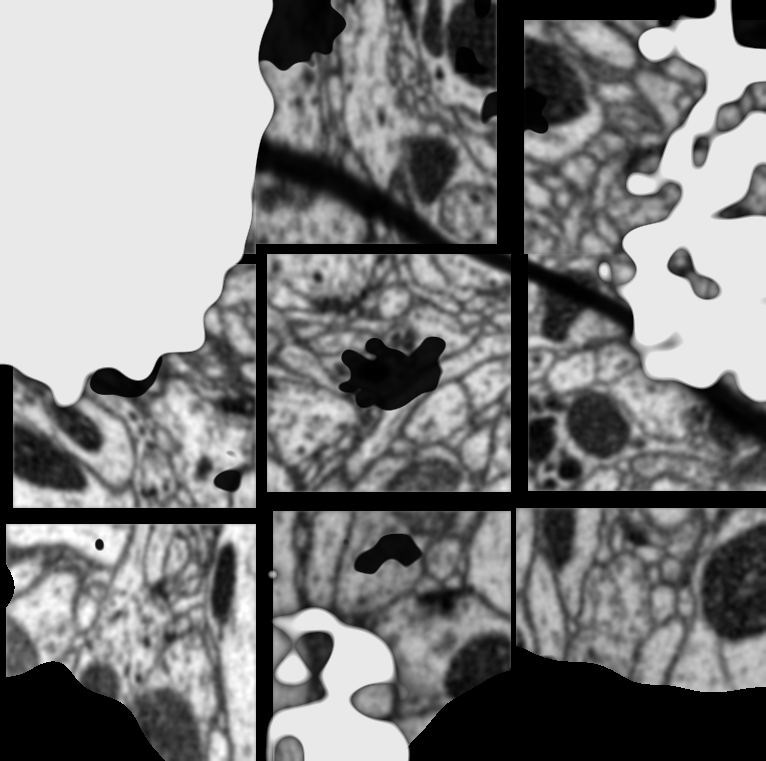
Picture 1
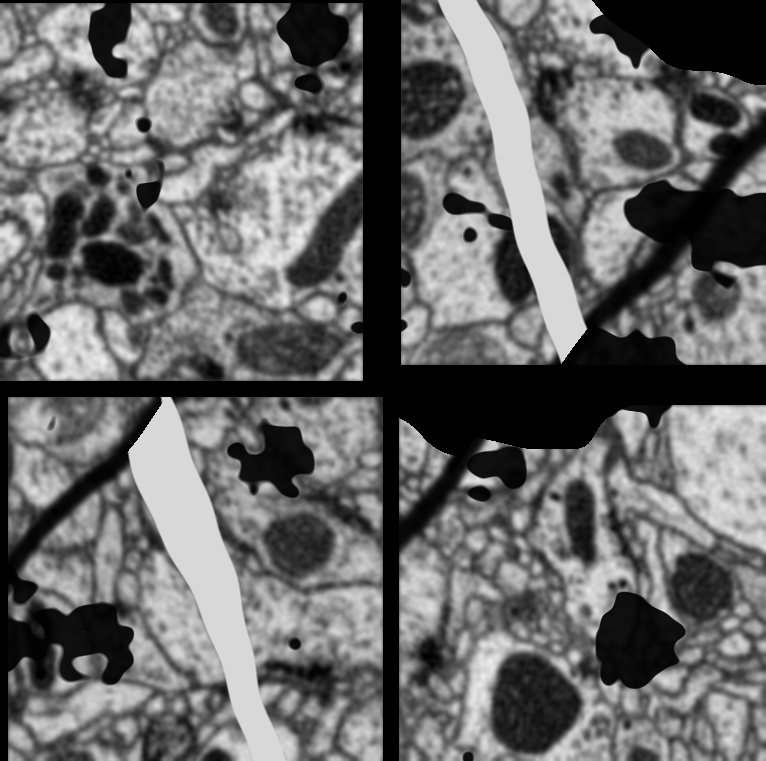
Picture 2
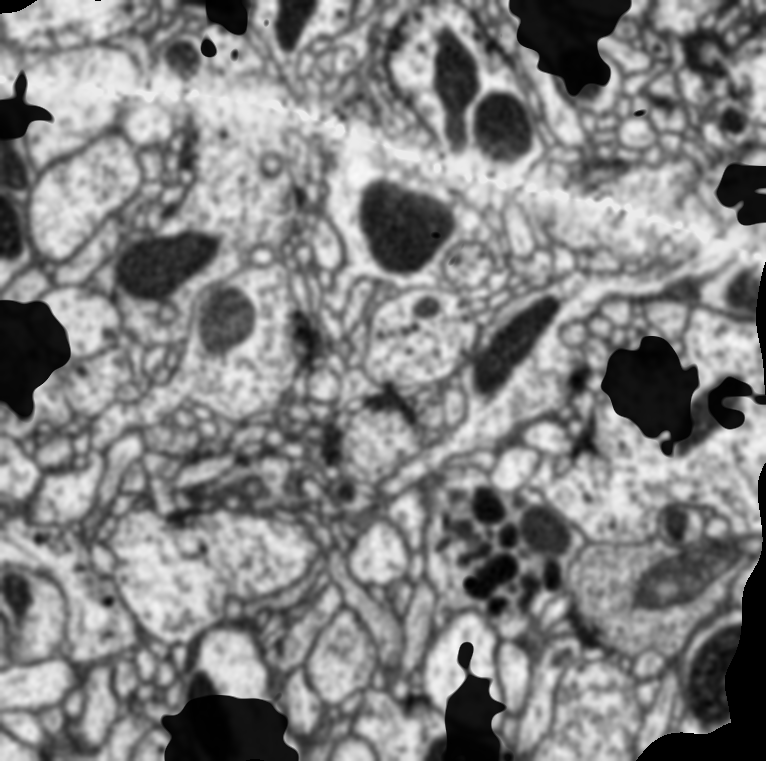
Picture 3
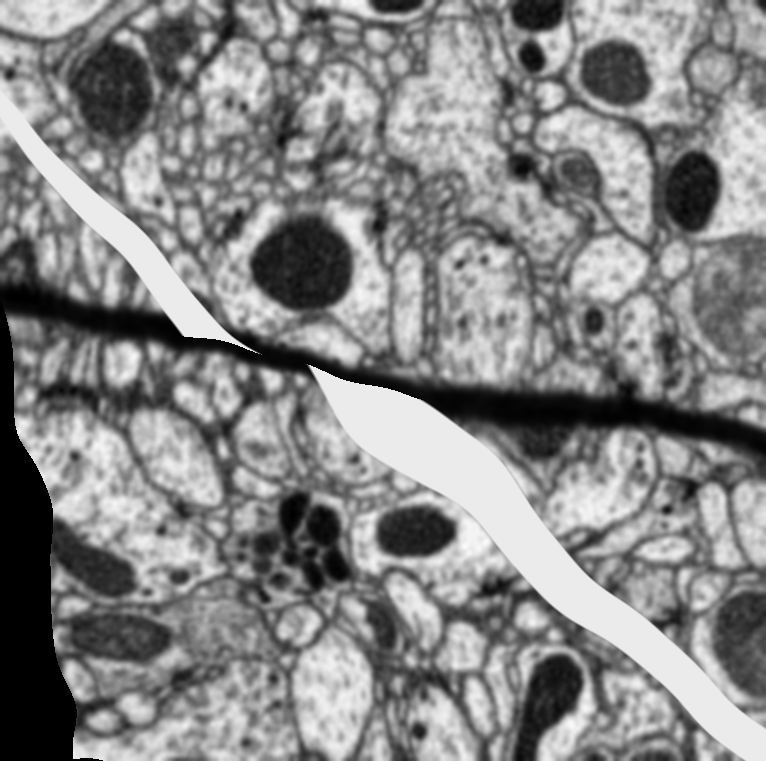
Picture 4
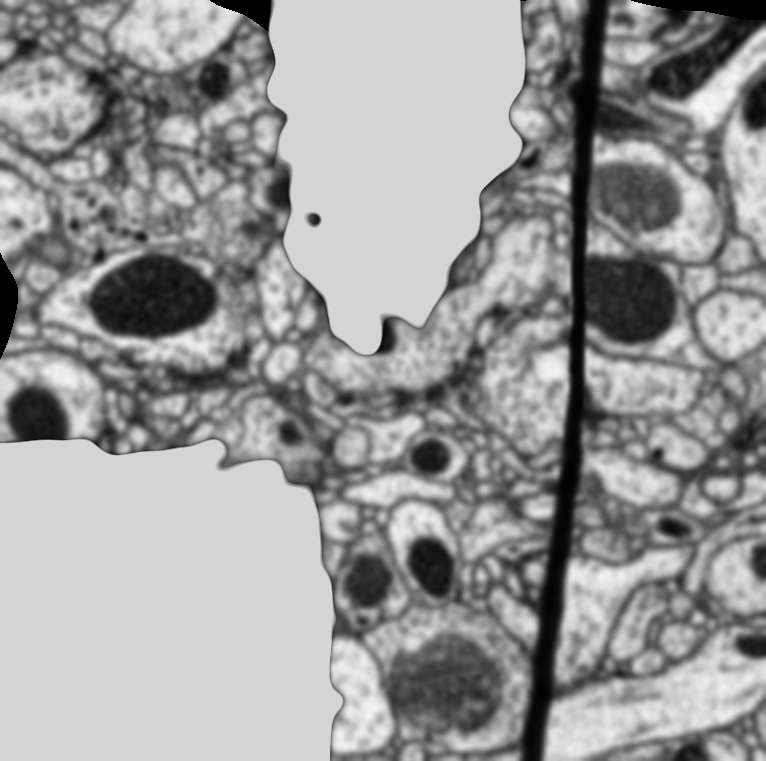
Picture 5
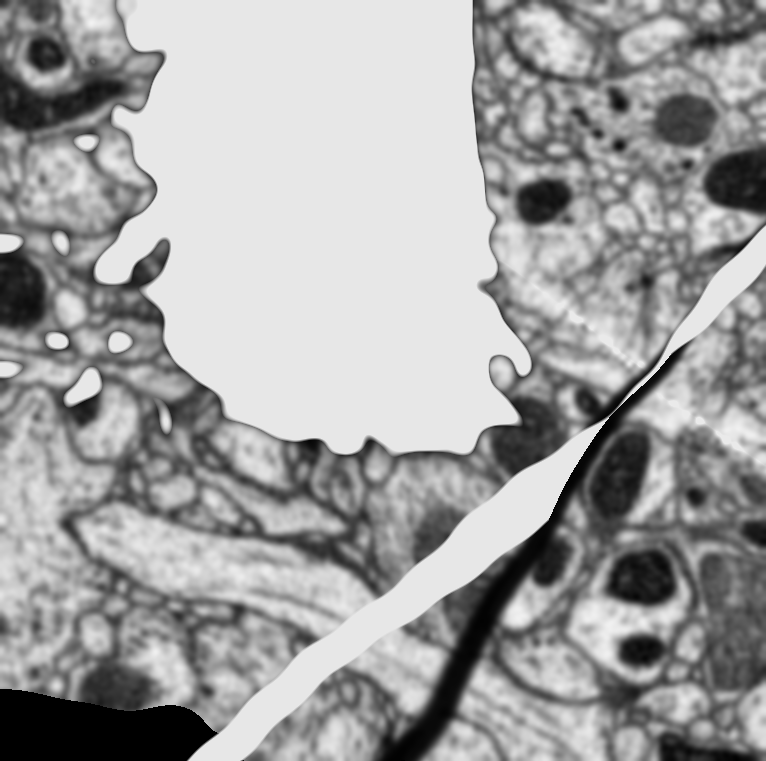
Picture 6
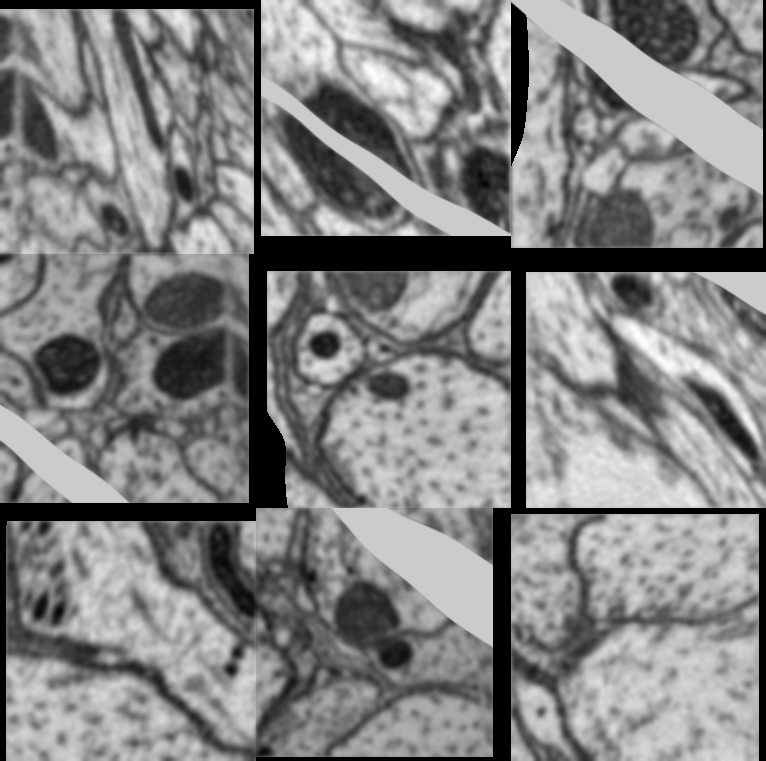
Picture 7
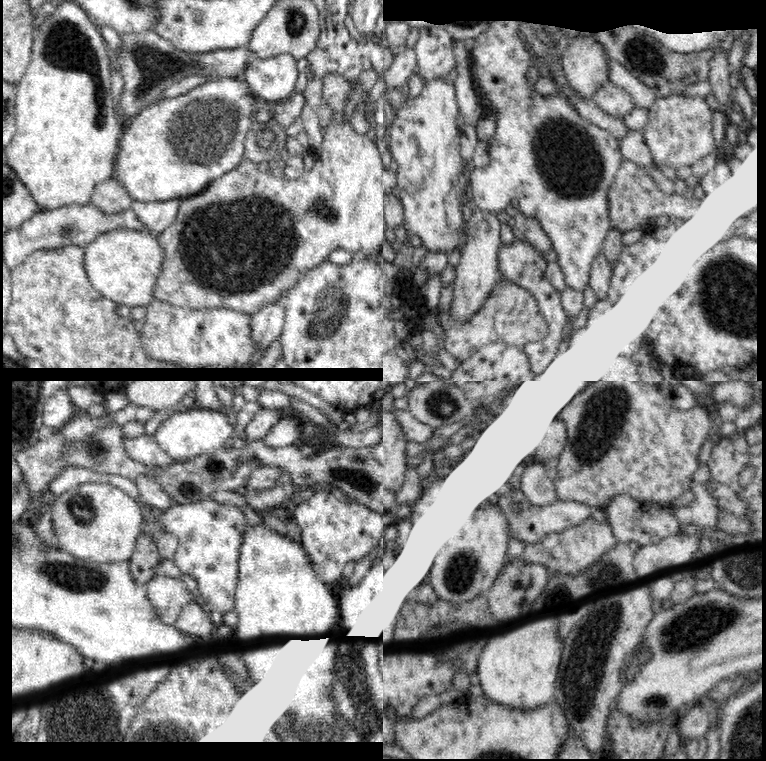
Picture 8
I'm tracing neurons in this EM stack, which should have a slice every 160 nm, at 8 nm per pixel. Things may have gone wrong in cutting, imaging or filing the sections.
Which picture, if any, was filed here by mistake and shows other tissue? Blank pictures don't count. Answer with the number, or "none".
7

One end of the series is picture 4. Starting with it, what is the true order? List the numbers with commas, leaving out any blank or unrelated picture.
4, 2, 3, 1, 8, 5, 6

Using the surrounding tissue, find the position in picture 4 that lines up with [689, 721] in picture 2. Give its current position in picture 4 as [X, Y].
[114, 288]

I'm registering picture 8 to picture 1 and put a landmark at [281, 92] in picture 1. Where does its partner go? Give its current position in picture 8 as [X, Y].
[350, 170]

